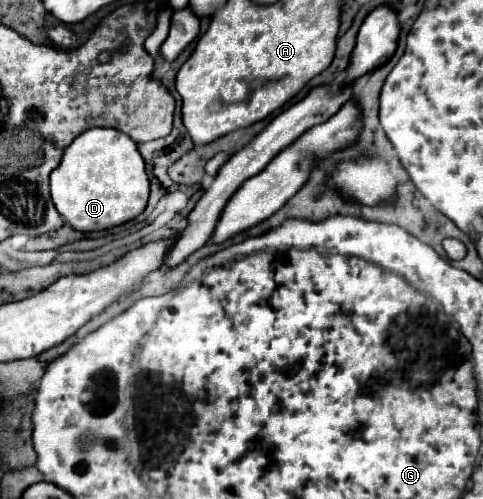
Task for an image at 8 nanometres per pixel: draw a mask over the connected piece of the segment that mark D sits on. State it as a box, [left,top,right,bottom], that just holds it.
[50,129,150,231]

